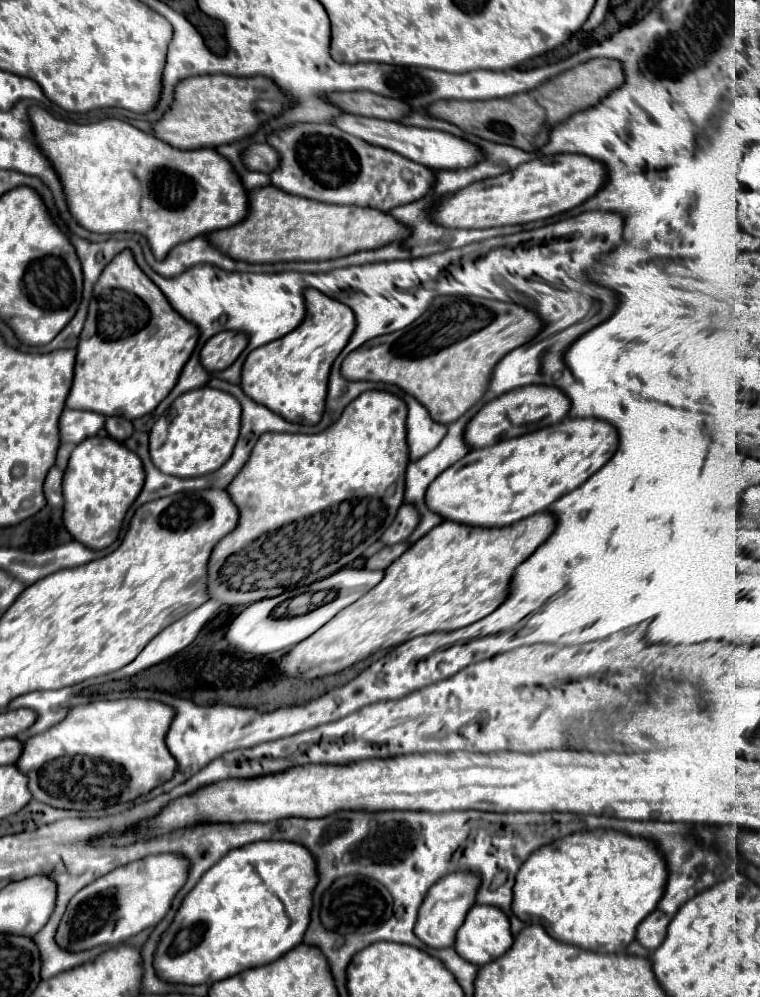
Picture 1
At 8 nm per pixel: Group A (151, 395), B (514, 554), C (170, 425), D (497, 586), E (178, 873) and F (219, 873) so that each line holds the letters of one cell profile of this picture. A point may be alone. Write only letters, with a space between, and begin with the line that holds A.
A
B D
C
E
F

